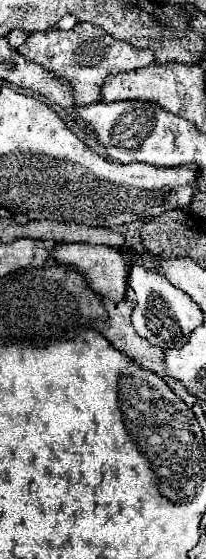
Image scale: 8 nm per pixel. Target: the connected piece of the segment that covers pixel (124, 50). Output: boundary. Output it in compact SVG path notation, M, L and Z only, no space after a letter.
M77 23L69 31L61 31L61 29L53 27L53 29L41 31L41 33L31 33L27 37L27 43L23 43L17 51L25 59L31 59L33 63L39 63L43 69L51 71L55 77L67 81L71 87L75 105L99 103L101 93L103 93L103 83L109 75L147 67L155 61L153 51L131 47L129 43L123 43L123 41L107 35L101 27L95 27L91 23Z

